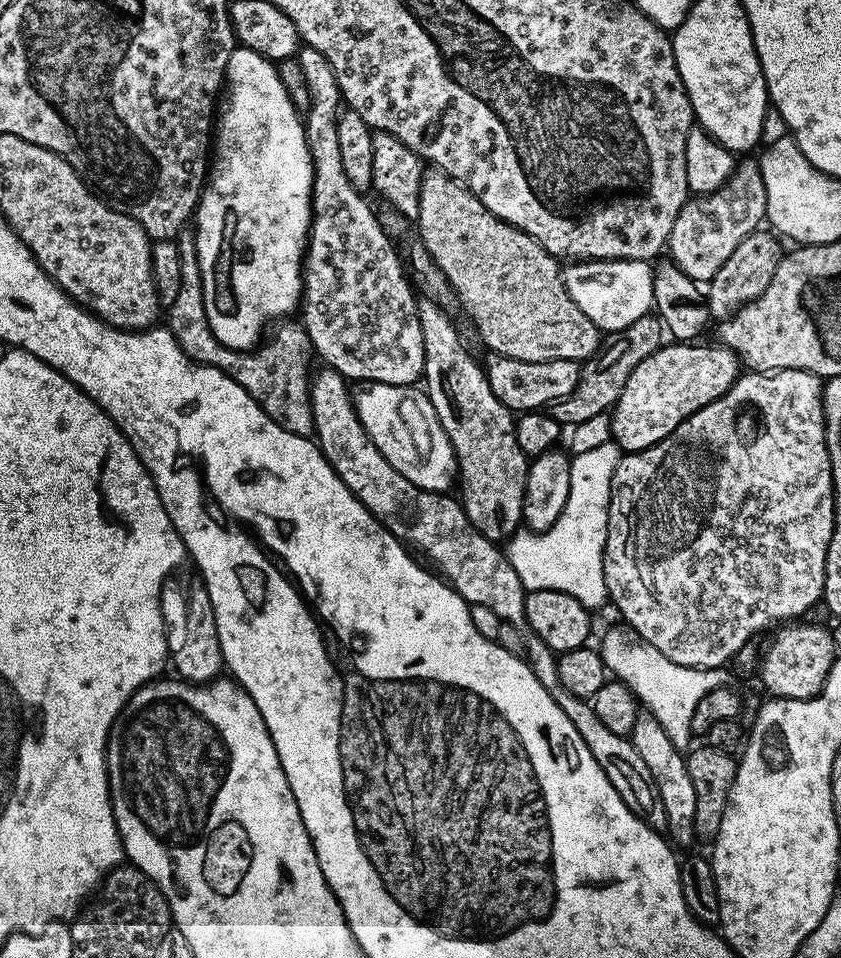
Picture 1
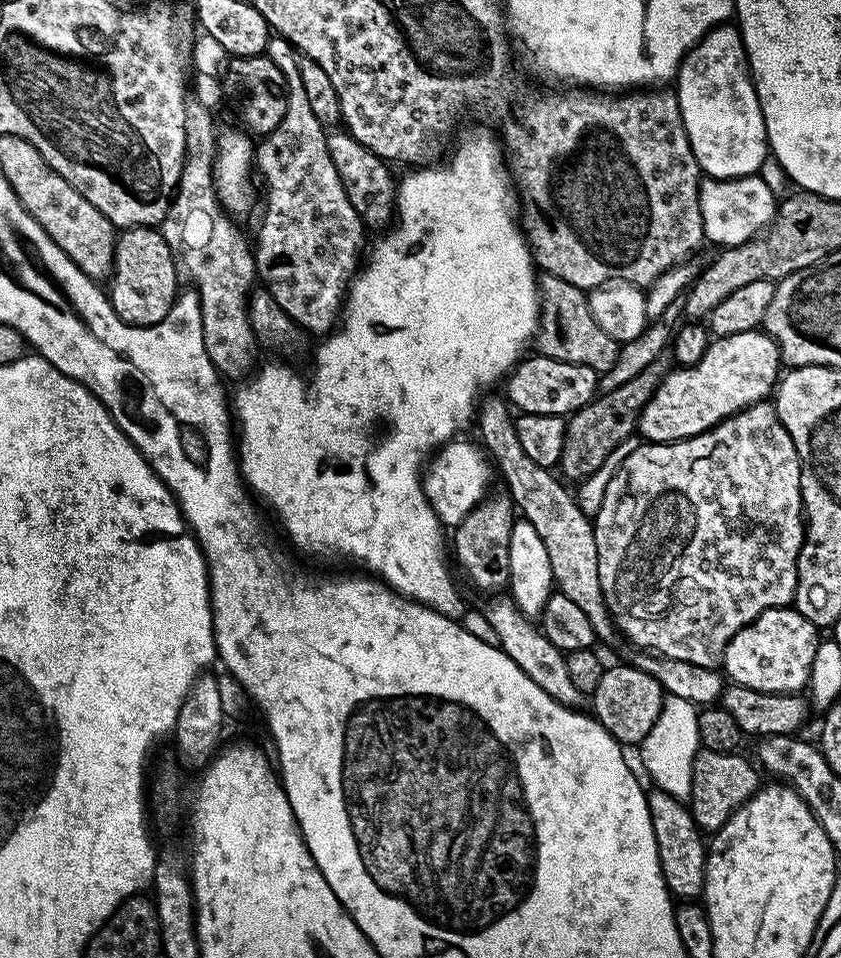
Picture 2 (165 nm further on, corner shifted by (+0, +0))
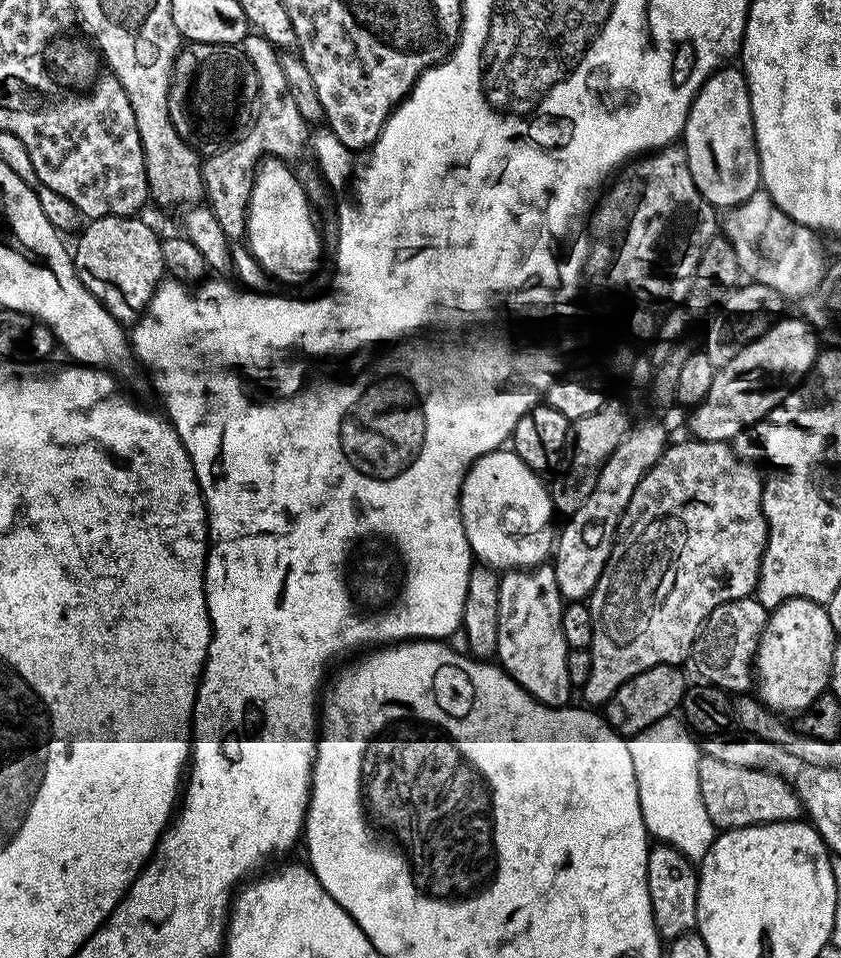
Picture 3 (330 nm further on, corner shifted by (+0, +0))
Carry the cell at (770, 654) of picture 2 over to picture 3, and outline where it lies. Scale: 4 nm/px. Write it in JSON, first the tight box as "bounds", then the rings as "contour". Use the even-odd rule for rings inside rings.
{"bounds":[694,596,769,694],"contour":[[[752,596],[741,600],[731,600],[719,606],[704,621],[704,627],[700,629],[700,635],[694,645],[694,661],[696,668],[701,672],[703,679],[715,688],[723,688],[729,694],[744,694],[754,684],[754,661],[756,659],[756,647],[760,641],[762,630],[768,621],[769,609],[761,606]]]}

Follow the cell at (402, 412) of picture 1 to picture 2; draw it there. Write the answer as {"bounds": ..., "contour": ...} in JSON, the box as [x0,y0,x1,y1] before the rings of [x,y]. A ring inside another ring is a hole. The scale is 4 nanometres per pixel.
{"bounds":[423,438,494,526],"contour":[[[453,438],[439,449],[431,457],[426,471],[423,473],[424,493],[430,506],[436,511],[437,518],[445,526],[455,526],[474,510],[476,505],[489,495],[488,479],[494,476],[494,468],[489,457],[479,447],[460,440],[464,438]]]}

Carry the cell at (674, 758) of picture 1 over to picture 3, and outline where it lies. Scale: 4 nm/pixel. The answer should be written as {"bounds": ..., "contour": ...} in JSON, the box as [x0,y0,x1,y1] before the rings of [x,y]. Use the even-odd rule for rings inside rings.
{"bounds":[646,843,698,942],"contour":[[[653,843],[648,849],[646,862],[646,886],[650,890],[650,910],[654,914],[654,926],[661,941],[671,942],[682,934],[693,931],[698,918],[698,868],[669,844]]]}

